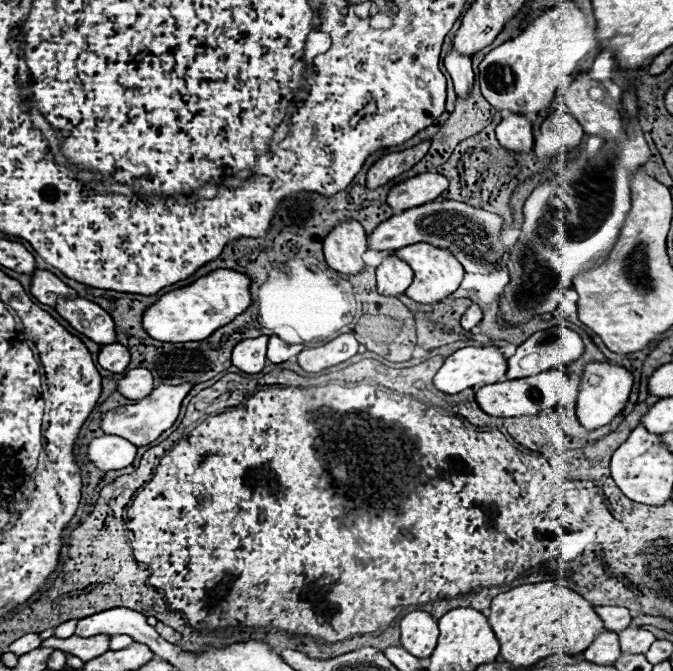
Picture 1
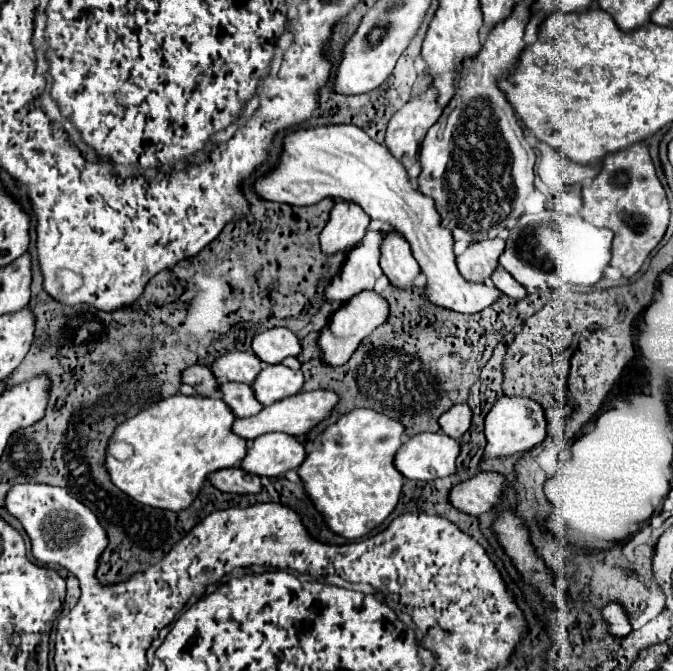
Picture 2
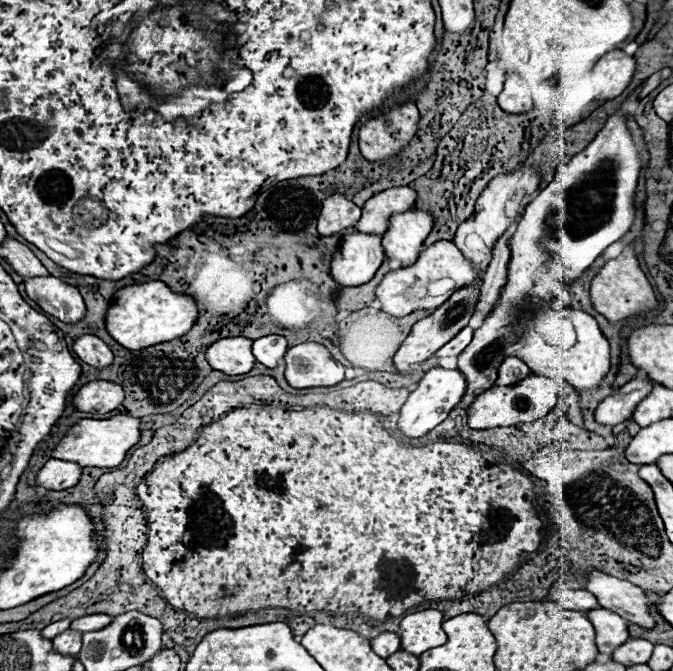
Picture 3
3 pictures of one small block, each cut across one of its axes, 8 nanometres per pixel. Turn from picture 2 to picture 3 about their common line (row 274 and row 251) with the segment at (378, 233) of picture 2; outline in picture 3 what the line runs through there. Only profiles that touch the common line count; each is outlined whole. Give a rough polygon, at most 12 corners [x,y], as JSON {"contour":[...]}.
{"contour":[[342,236],[330,276],[362,286],[382,264],[380,236]]}

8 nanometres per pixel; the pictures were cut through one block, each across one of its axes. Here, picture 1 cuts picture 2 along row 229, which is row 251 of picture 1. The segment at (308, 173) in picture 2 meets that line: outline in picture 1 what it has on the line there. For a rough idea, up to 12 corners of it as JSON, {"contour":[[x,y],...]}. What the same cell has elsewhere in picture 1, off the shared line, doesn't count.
{"contour":[[426,242],[394,250],[412,268],[406,296],[442,302],[464,278],[448,250]]}

